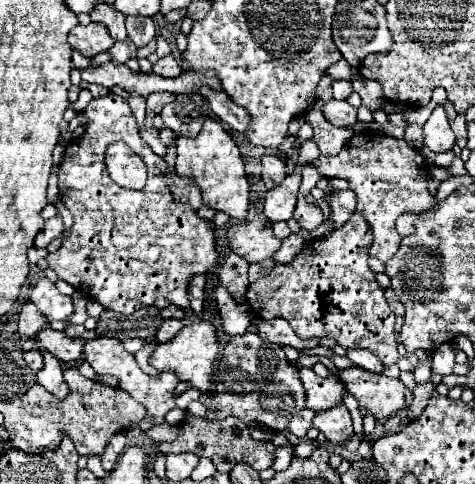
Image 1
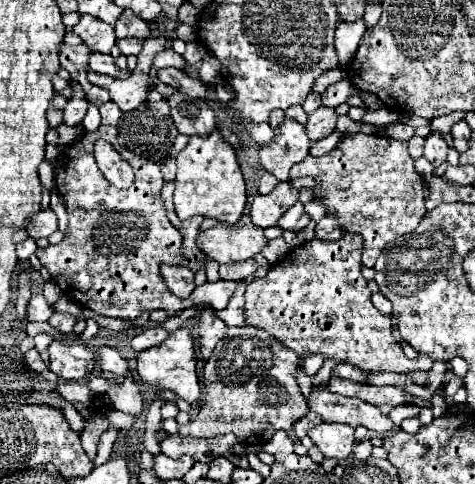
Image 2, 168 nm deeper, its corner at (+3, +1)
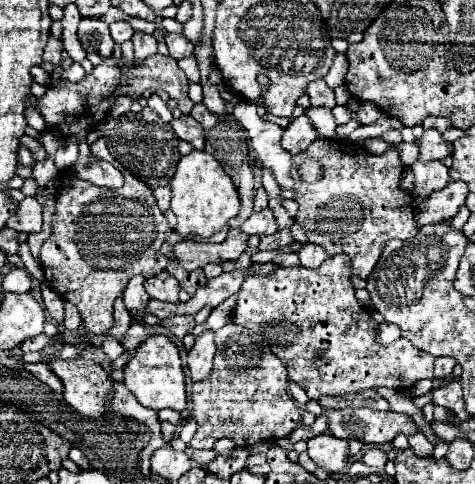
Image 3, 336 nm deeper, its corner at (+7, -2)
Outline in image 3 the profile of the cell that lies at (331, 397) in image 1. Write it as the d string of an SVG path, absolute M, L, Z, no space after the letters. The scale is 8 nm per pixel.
M340 409L326 411L330 419L330 433L338 439L358 439L372 445L388 445L398 433L406 437L418 433L418 425L410 415L402 413L382 413L374 409Z

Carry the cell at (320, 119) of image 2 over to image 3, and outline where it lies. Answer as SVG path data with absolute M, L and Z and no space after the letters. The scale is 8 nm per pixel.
M300 115L298 119L292 119L290 127L284 129L282 141L280 145L290 153L290 155L298 155L300 151L304 151L314 139L316 139L316 131L310 125L310 119L306 115Z

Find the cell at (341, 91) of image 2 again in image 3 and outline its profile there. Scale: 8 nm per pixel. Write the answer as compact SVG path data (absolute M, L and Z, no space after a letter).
M324 79L308 83L308 87L304 89L304 93L310 97L310 105L312 107L330 107L332 109L336 105L334 91L326 85Z

